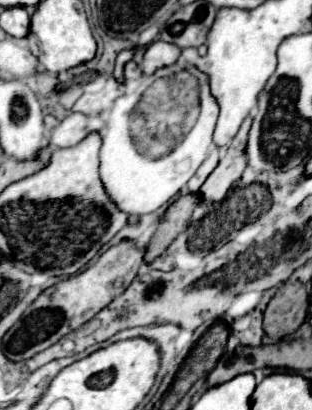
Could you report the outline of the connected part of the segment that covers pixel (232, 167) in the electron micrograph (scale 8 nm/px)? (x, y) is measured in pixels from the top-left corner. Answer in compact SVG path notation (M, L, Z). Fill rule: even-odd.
M247 117L239 129L239 133L235 135L235 139L231 141L227 153L221 157L219 165L213 169L213 173L207 177L207 181L201 185L199 189L199 197L201 203L205 205L209 201L221 201L227 191L231 189L231 185L235 181L239 181L239 177L243 175L243 169L247 165L247 155L245 155L245 145L247 145L247 133L251 127L251 117Z

